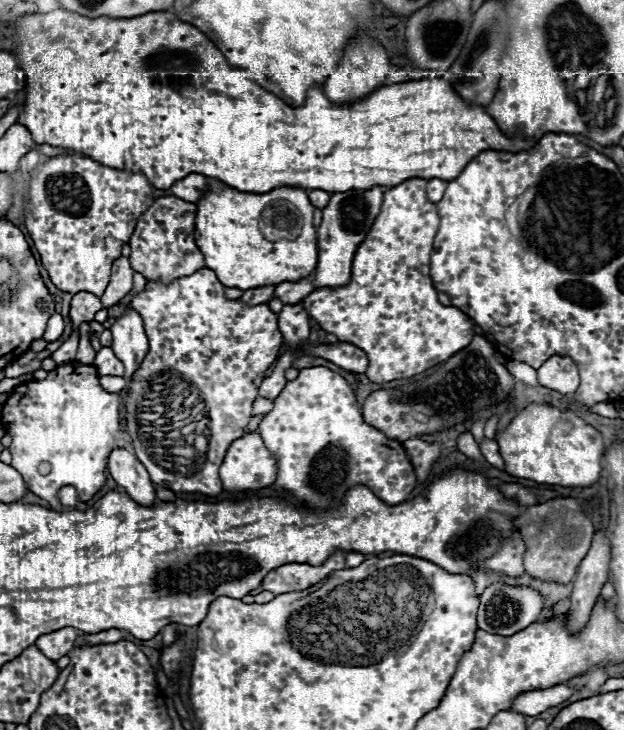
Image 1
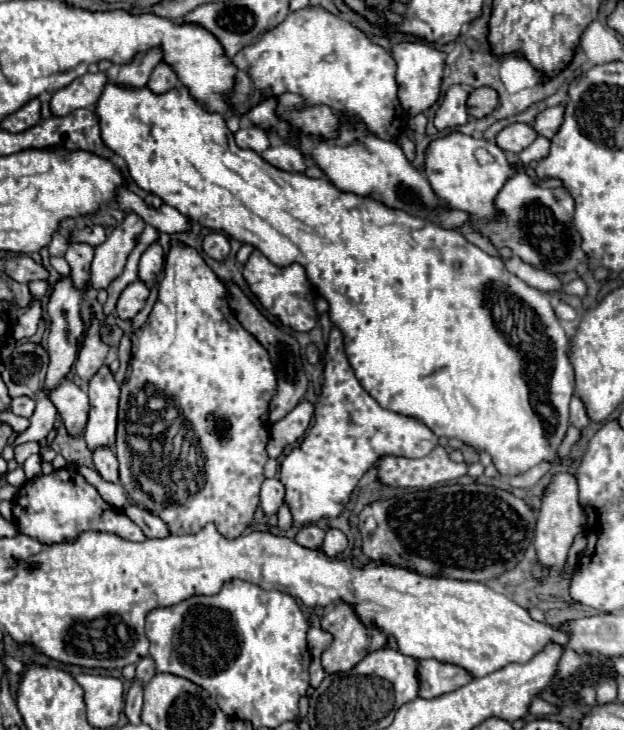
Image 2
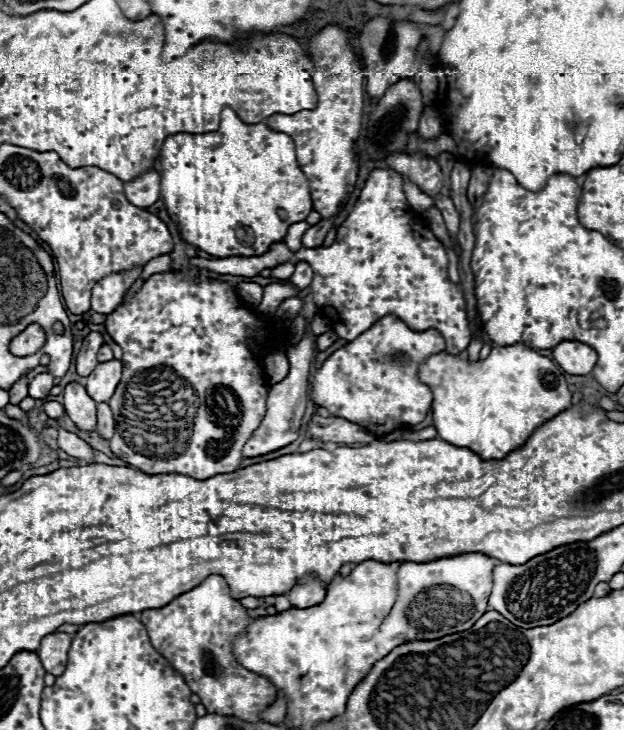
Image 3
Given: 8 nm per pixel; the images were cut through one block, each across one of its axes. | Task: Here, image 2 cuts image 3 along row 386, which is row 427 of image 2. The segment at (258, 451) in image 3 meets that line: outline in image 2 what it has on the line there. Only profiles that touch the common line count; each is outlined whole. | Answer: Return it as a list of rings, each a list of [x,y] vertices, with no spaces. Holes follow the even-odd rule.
[[[302,400],[290,414],[286,414],[282,420],[274,422],[272,430],[270,430],[270,440],[266,446],[268,456],[278,458],[286,446],[290,446],[298,438],[302,438],[312,420],[312,414],[314,414],[314,406],[306,400]]]

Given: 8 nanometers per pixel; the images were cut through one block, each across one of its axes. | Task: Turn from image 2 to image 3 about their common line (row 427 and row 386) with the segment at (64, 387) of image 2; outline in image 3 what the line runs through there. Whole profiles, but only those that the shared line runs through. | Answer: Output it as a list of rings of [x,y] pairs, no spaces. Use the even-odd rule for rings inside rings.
[[[70,382],[64,388],[64,408],[80,430],[96,430],[96,402],[86,394],[86,388],[78,382]]]

